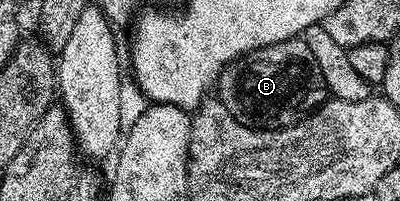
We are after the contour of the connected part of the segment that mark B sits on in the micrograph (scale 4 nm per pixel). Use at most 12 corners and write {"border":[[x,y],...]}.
{"border":[[306,38],[227,64],[217,98],[247,126],[291,126],[324,103]]}

